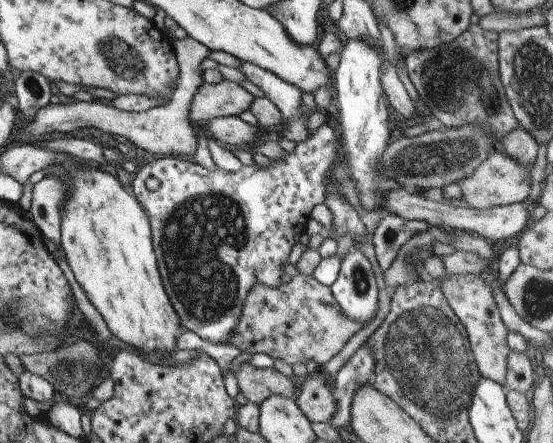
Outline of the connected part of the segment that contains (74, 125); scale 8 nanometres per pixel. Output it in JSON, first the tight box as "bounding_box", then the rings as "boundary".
{"bounding_box":[19,37,209,159],"boundary":[[[190,37],[182,40],[176,39],[175,42],[170,39],[170,43],[177,59],[179,74],[177,85],[171,91],[165,104],[141,112],[125,112],[102,100],[48,103],[36,111],[35,116],[29,120],[24,122],[23,119],[19,134],[20,139],[32,141],[32,139],[46,137],[50,133],[70,134],[70,131],[74,131],[74,129],[84,129],[84,127],[94,129],[96,127],[102,133],[111,133],[113,136],[122,135],[133,144],[137,152],[144,152],[147,156],[174,156],[192,159],[194,151],[196,151],[196,125],[189,120],[189,107],[194,92],[197,90],[196,87],[203,83],[199,65],[204,58],[208,57],[209,49]]]}

